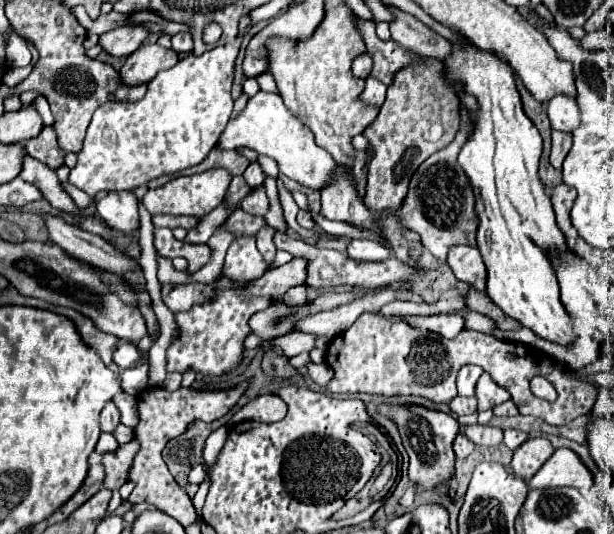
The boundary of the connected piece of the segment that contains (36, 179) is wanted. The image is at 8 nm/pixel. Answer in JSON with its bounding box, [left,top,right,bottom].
[19,157,81,217]

